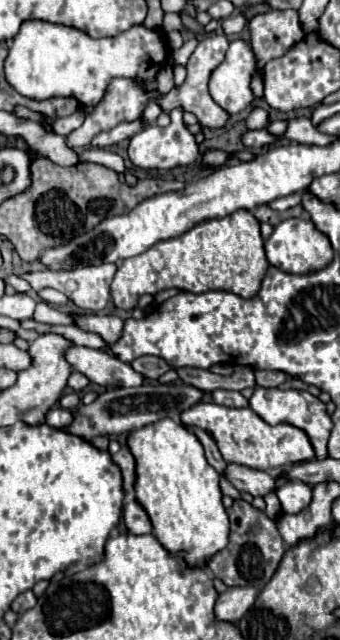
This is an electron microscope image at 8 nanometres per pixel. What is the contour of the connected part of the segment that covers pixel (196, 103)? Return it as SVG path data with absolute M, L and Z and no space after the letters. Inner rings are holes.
M208 35L208 37L204 37L198 43L198 47L194 49L194 53L190 55L190 61L186 65L188 77L186 77L184 85L180 89L172 89L168 95L164 95L160 99L164 111L172 111L176 105L180 105L184 111L192 111L202 125L206 125L206 127L222 127L226 123L226 119L228 119L228 113L222 111L214 103L214 99L210 97L210 93L208 93L208 79L210 79L212 71L224 61L226 51L228 51L228 39L224 35Z

